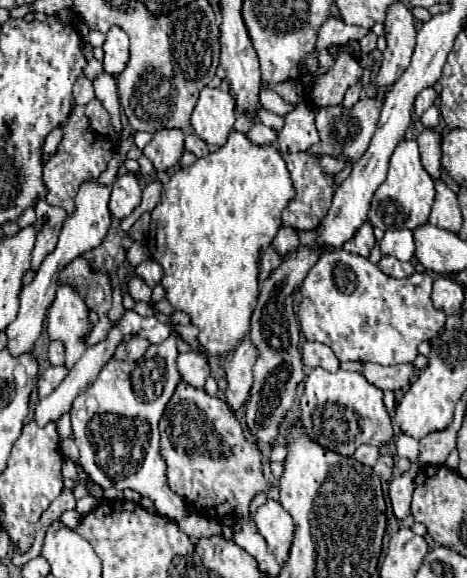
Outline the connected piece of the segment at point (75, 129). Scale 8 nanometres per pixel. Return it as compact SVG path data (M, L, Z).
M93 99L91 103L87 103L83 107L73 105L73 109L71 109L67 121L61 125L61 129L63 129L63 139L61 139L57 151L43 165L43 181L47 187L45 201L49 205L65 209L67 215L71 215L71 211L75 211L73 199L75 199L79 187L85 181L95 181L107 169L107 163L111 161L111 157L115 153L115 137L111 143L111 131L113 133L117 133L117 131L115 131L115 127L111 127L111 115L99 99Z

